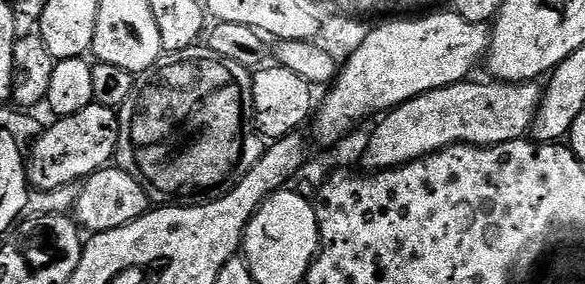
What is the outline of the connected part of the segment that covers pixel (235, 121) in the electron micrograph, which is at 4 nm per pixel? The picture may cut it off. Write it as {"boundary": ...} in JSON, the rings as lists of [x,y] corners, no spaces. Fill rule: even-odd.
{"boundary":[[[191,47],[175,53],[163,52],[158,61],[152,63],[152,67],[148,67],[144,72],[135,76],[134,86],[128,94],[128,99],[124,99],[122,108],[117,110],[118,149],[114,153],[117,168],[123,169],[128,175],[132,175],[132,179],[136,179],[136,183],[140,183],[140,187],[144,187],[144,191],[150,196],[151,202],[158,207],[190,203],[195,199],[213,199],[225,193],[238,178],[250,170],[252,163],[256,163],[256,159],[260,159],[264,148],[263,138],[254,128],[254,115],[250,104],[251,76],[251,70],[244,68],[240,63],[232,63],[232,59],[224,59],[224,55],[216,55],[216,51],[205,47]]]}

